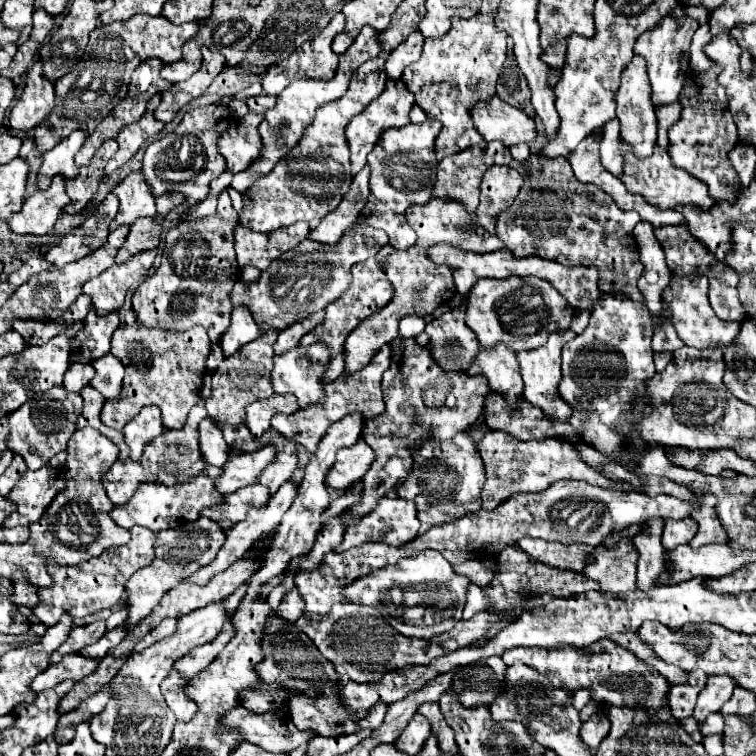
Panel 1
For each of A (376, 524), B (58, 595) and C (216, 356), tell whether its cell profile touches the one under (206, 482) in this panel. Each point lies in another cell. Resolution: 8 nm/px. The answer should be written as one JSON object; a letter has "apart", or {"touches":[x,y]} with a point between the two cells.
{"A":"apart","B":{"touches":[145,527]},"C":"apart"}

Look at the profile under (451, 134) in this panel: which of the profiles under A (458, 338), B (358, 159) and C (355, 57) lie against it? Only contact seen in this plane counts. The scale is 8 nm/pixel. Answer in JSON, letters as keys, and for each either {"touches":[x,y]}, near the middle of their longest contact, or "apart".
{"A":"apart","B":{"touches":[408,90]},"C":"apart"}

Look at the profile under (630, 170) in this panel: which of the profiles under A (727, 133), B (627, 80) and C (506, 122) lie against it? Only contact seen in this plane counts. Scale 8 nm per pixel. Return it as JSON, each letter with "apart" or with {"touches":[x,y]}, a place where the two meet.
{"A":{"touches":[690,174]},"B":{"touches":[635,154]},"C":"apart"}

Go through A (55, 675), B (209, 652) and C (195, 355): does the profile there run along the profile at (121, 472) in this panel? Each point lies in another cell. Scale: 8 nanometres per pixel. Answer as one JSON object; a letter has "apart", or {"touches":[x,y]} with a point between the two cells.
{"A":"apart","B":"apart","C":{"touches":[186,418]}}

